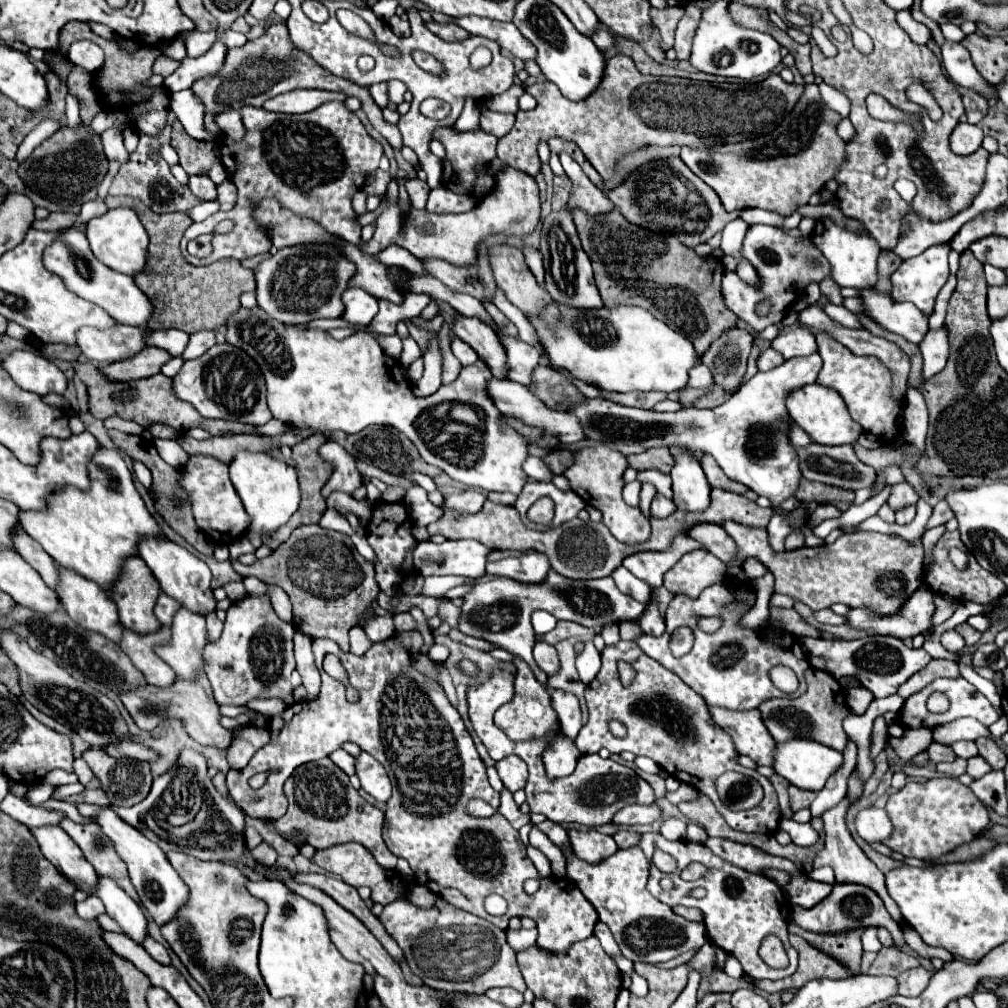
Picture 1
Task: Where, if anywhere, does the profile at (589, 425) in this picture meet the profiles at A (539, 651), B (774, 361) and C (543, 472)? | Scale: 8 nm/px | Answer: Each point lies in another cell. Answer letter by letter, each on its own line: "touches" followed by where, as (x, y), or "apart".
A: apart
B: touches (773, 368)
C: apart

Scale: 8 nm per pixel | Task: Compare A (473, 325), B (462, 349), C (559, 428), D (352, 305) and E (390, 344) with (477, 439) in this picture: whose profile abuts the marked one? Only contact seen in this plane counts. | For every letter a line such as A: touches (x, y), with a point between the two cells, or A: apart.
A: touches (487, 366)
B: touches (470, 365)
C: touches (492, 399)
D: touches (375, 314)
E: touches (383, 347)

